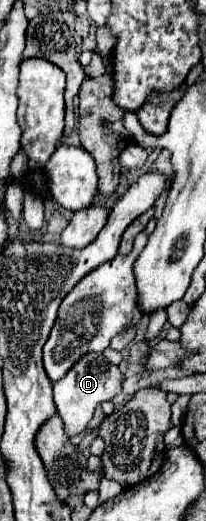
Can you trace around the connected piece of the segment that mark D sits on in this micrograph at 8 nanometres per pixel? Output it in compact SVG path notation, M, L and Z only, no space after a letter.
M86 353L74 367L66 373L64 379L54 383L54 397L58 405L58 413L62 413L62 421L66 427L66 433L70 437L82 433L88 425L88 421L94 415L94 409L102 401L114 399L122 391L122 373L116 365L112 365L102 353Z

